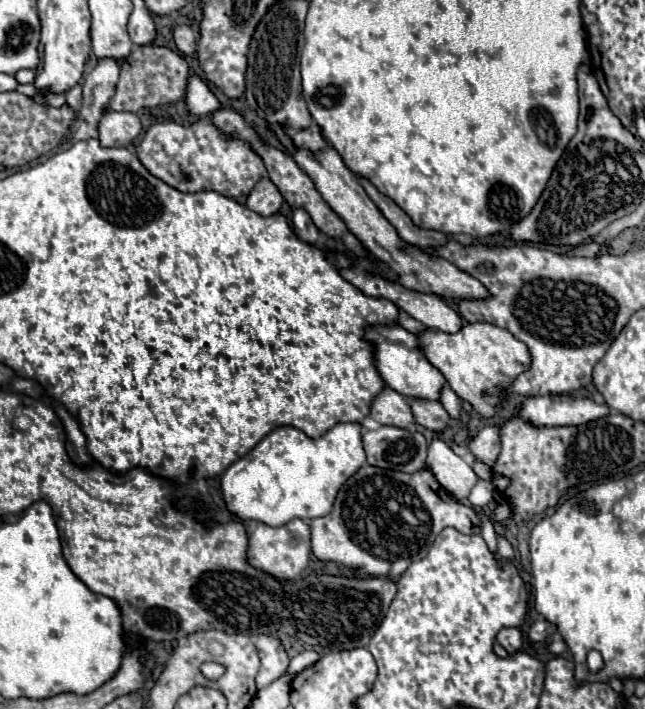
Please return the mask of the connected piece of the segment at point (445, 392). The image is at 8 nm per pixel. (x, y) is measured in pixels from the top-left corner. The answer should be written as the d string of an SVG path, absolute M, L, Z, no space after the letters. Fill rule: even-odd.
M444 386L442 388L442 398L440 398L440 404L448 410L448 414L452 418L460 418L462 416L462 400L458 398L458 394L454 394L454 390L450 390L450 386Z

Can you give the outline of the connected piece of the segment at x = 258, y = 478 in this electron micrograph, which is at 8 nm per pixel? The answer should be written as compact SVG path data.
M336 424L316 440L298 428L280 426L222 474L222 494L228 510L240 520L284 526L294 518L312 520L330 514L342 482L364 464L360 424Z

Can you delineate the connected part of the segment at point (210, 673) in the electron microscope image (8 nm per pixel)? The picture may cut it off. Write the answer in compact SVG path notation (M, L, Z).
M204 662L204 664L200 666L200 670L202 670L202 674L204 674L208 680L214 682L214 680L218 680L218 678L222 676L222 670L224 670L224 668L222 668L220 664L206 664L206 662Z

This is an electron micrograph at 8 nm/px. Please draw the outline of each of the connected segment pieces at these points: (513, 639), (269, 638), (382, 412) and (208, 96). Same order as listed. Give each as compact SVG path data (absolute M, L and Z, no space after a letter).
M502 628L502 630L498 632L498 636L496 636L496 642L498 642L502 648L506 648L508 654L514 654L514 652L518 652L520 646L522 646L522 634L520 634L518 628Z
M272 634L256 636L256 648L260 654L260 670L256 674L256 686L264 688L272 680L276 680L280 674L284 674L288 666L288 654L280 638Z
M384 388L372 402L370 416L380 424L408 428L414 424L414 414L410 414L410 406L406 406L406 396L394 392L392 388Z
M192 76L188 81L188 94L186 104L190 108L190 114L194 116L206 116L218 108L218 98L212 94L208 84L200 76Z

